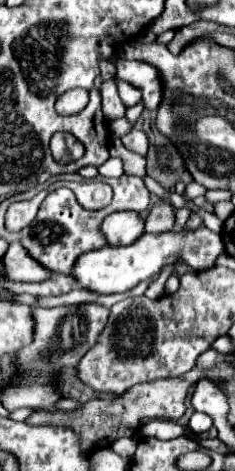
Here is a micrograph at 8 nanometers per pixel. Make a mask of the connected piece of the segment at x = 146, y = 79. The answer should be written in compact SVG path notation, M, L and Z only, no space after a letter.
M118 59L116 61L116 77L128 81L130 85L134 85L142 91L142 99L146 103L146 109L156 111L160 107L162 81L160 81L156 67L152 67L150 63L142 63L142 61Z

